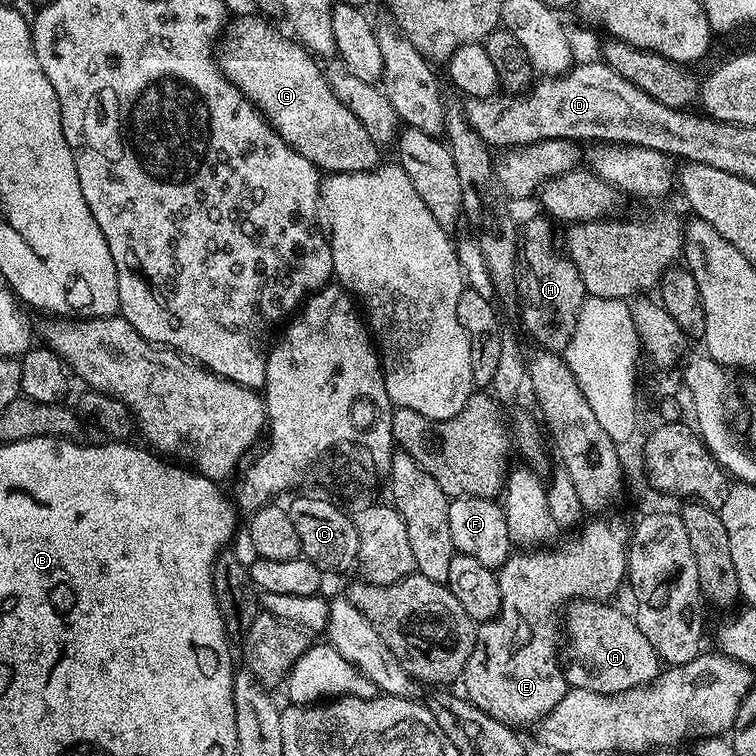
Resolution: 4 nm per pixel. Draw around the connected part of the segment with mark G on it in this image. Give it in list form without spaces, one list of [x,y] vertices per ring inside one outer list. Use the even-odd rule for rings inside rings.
[[[251,15],[227,25],[218,52],[224,76],[255,104],[282,139],[321,173],[369,172],[377,167],[381,149],[366,134],[366,126],[338,102],[325,69],[316,65],[317,57],[291,35],[283,36],[271,28],[265,17]]]

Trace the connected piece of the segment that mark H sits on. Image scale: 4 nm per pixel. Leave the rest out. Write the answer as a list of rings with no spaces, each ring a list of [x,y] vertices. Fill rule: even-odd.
[[[542,214],[521,227],[521,247],[517,259],[516,290],[522,324],[543,351],[559,352],[573,336],[582,302],[587,299],[585,284],[577,268],[559,249],[554,250],[553,223]]]

